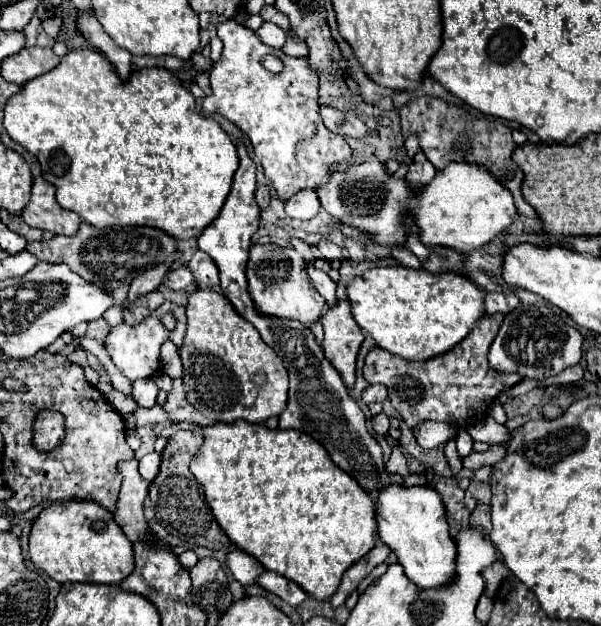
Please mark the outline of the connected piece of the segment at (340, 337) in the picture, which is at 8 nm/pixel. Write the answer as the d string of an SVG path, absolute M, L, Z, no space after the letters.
M341 300L335 308L329 308L323 314L321 324L325 328L325 338L323 338L325 358L341 374L345 386L353 388L355 358L357 358L359 346L363 342L363 334L351 316L349 302Z

